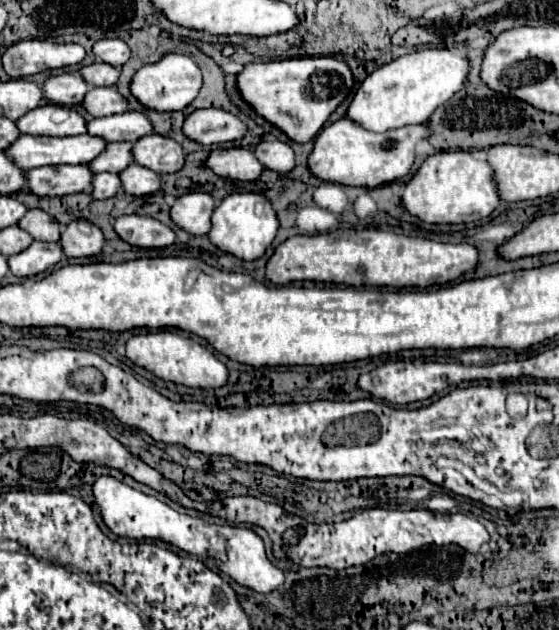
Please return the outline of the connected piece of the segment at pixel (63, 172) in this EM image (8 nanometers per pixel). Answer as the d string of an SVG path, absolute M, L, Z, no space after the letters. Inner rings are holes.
M59 165L59 167L35 167L27 171L31 179L27 179L27 187L35 195L69 195L89 191L95 173L89 165Z

